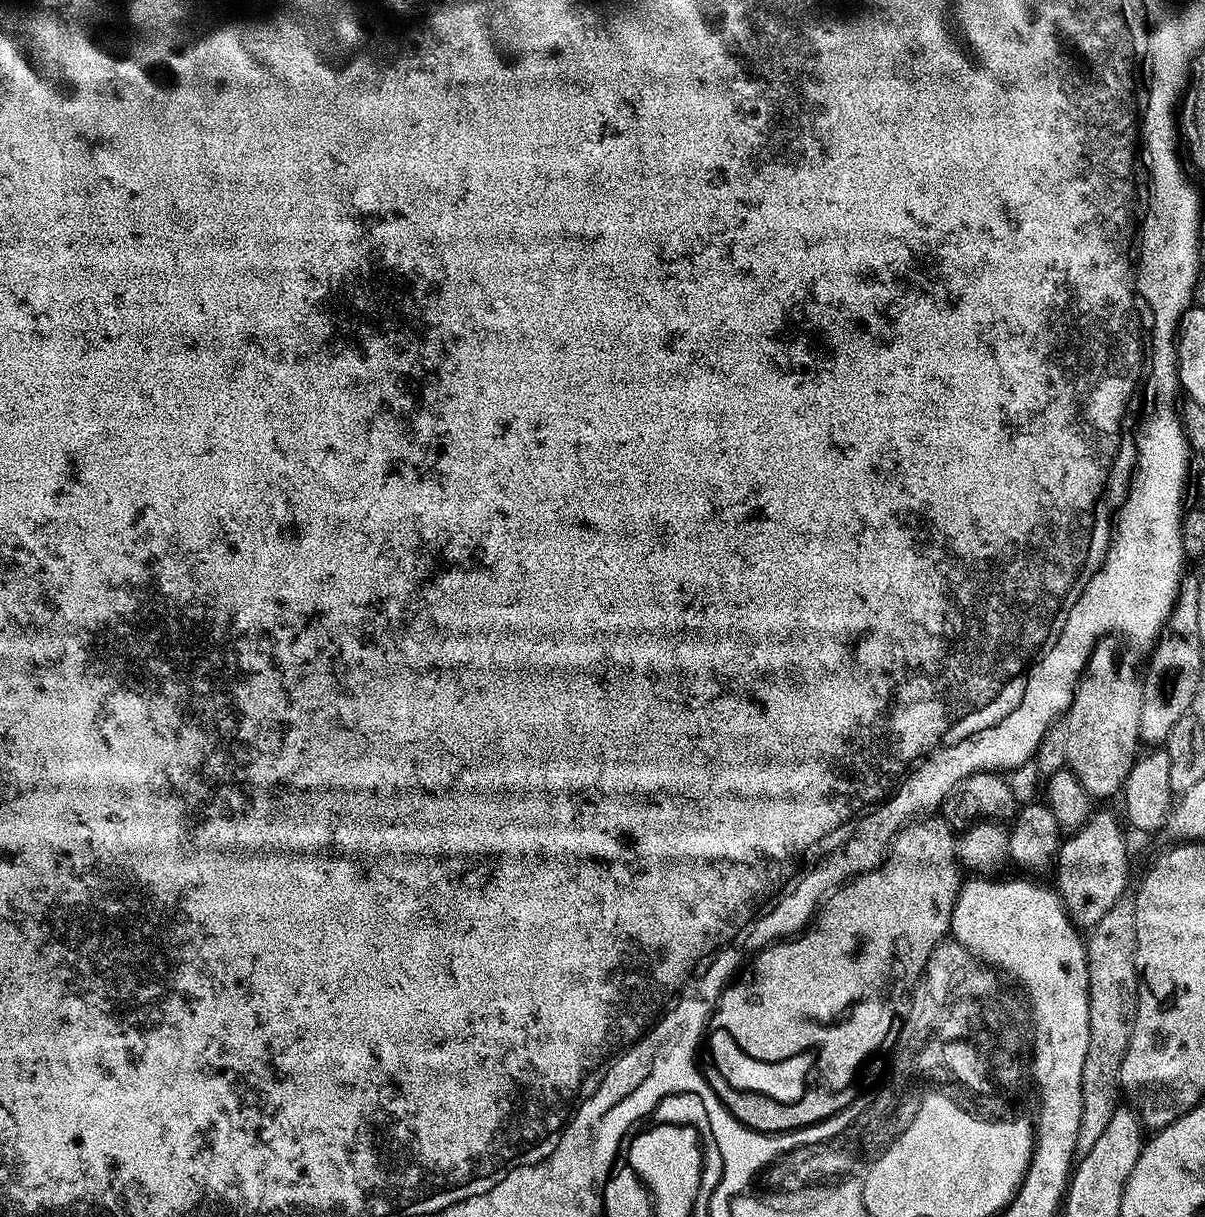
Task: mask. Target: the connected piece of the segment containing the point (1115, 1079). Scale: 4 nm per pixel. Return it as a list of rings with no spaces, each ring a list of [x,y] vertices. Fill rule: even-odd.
[[[1123,898],[1100,922],[1094,925],[1086,936],[1088,949],[1088,997],[1090,998],[1090,1046],[1086,1050],[1086,1062],[1082,1066],[1082,1126],[1079,1127],[1076,1143],[1077,1157],[1090,1154],[1094,1142],[1106,1130],[1110,1118],[1118,1110],[1116,1104],[1122,1100],[1120,1071],[1122,1058],[1130,1046],[1130,1034],[1134,1030],[1136,1007],[1140,1001],[1140,975],[1136,973],[1136,951],[1138,950],[1138,918],[1136,902]]]

